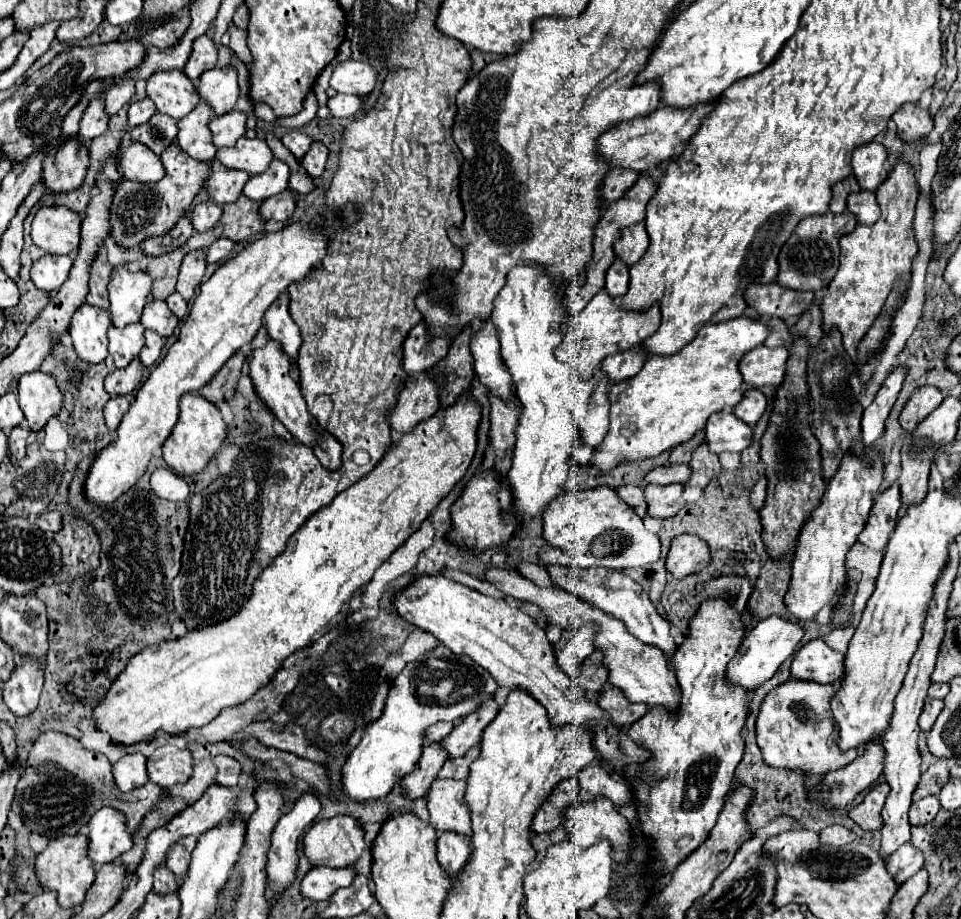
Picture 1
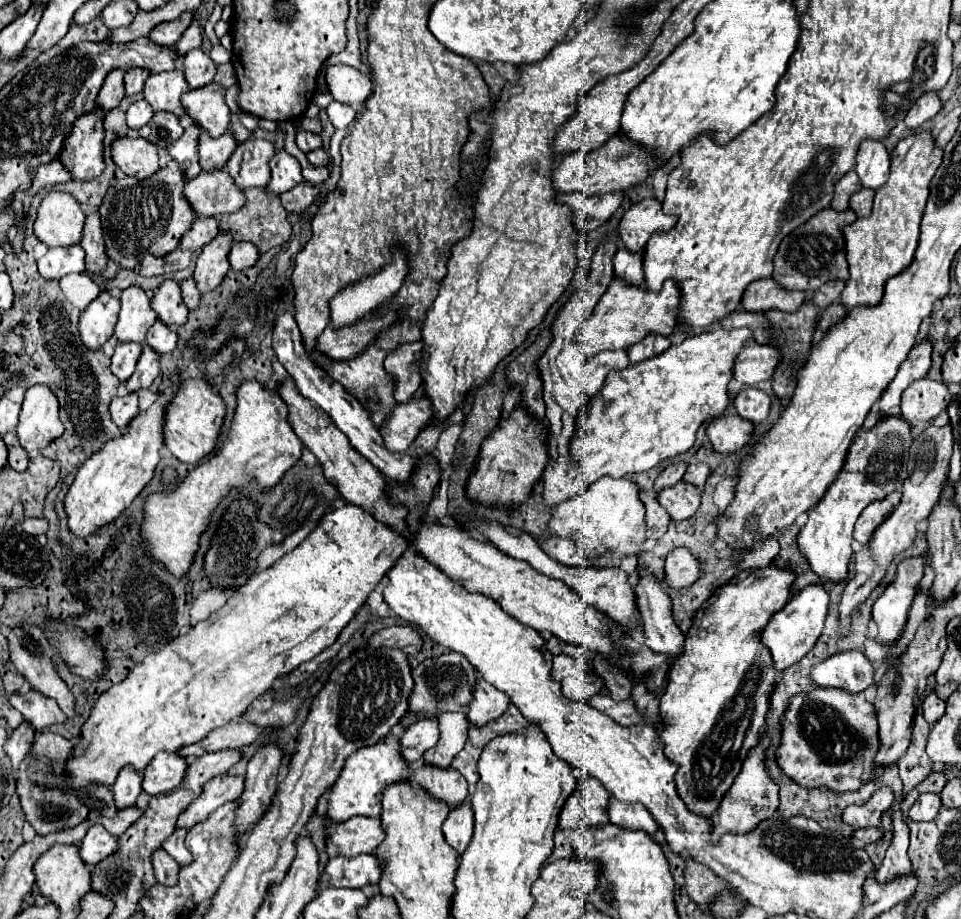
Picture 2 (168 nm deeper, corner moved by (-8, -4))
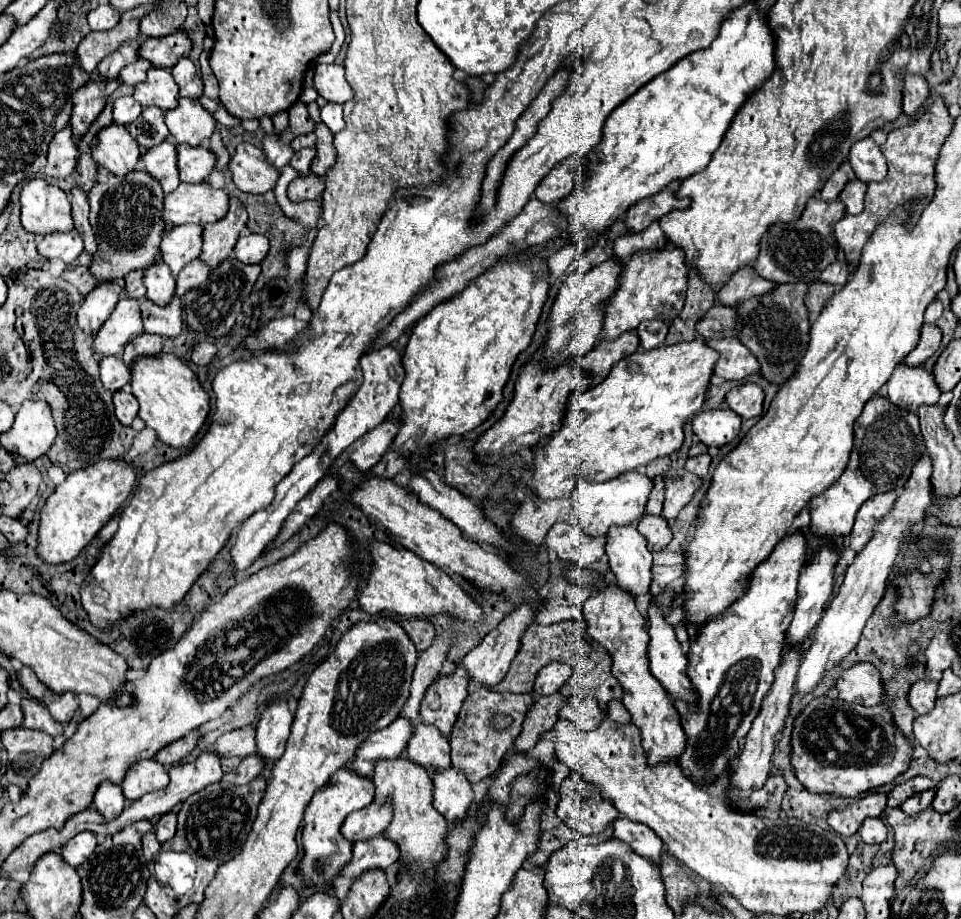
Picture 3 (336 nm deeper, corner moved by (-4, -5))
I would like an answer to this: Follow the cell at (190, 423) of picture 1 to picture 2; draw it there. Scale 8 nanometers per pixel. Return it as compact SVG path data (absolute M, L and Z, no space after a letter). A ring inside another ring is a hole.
M182 378L178 380L178 390L174 392L170 404L166 406L164 424L164 444L166 448L186 464L198 464L216 446L220 428L224 422L224 400L212 390L204 378Z

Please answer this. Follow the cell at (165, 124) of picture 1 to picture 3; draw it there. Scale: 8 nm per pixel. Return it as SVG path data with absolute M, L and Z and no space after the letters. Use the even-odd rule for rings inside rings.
M148 107L142 111L138 121L130 125L130 135L138 141L138 145L150 149L160 145L170 137L170 131L164 121L164 111L158 107Z

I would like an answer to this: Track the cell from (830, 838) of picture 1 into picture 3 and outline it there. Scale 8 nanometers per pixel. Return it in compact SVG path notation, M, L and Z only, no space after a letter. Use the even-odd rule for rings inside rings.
M866 819L858 831L864 843L882 843L886 839L886 833L888 833L888 827L884 825L882 819Z

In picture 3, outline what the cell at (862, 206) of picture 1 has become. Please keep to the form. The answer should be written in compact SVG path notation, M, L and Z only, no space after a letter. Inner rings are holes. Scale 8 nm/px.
M854 179L846 189L840 193L840 201L846 205L846 211L850 215L858 215L864 211L864 195L866 195L866 183Z

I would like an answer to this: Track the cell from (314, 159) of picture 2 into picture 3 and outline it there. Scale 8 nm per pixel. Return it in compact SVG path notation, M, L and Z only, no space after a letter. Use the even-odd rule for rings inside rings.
M310 147L310 149L300 149L300 151L294 153L290 165L296 167L302 175L308 175L308 169L310 169L310 163L312 163L314 157L316 157L316 149L314 149L314 147Z

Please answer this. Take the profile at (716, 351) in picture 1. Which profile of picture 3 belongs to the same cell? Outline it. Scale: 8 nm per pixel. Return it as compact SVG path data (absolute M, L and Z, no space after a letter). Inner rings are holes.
M698 337L694 341L680 341L654 351L634 353L618 361L610 375L594 389L586 389L570 397L562 429L558 429L558 433L548 439L548 445L538 447L534 455L536 469L522 471L522 481L542 499L560 499L570 495L572 475L584 477L588 481L610 481L626 471L648 465L658 457L670 457L684 443L684 423L698 415L706 403L710 377L718 359L720 353L712 349L702 337Z

